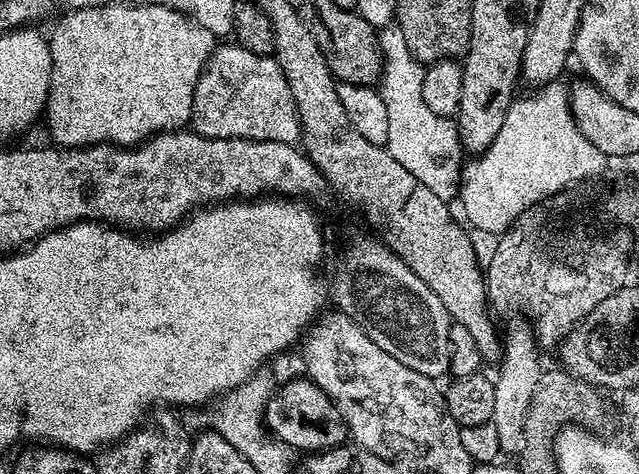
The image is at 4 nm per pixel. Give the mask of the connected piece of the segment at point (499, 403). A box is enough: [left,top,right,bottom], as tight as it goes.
[490,318,542,453]

